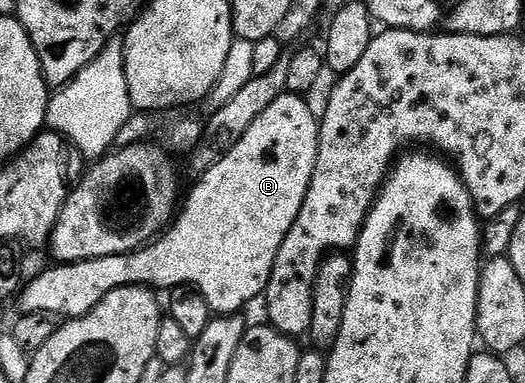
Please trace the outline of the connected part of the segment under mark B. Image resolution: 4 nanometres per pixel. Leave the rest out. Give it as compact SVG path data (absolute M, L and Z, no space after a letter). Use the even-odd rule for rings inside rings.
M287 91L283 93L280 99L276 99L276 103L272 103L272 107L267 107L264 115L260 115L260 119L256 119L256 123L252 123L252 127L248 127L248 131L244 131L244 139L240 139L240 143L236 143L236 147L232 147L223 157L217 158L199 176L203 177L195 183L194 190L187 197L185 194L184 200L181 202L176 216L173 218L172 224L157 239L151 240L149 243L143 245L141 249L135 249L133 253L121 253L120 255L112 255L111 257L101 257L95 261L51 264L51 269L46 269L39 277L34 277L31 281L29 278L25 282L24 288L16 297L16 302L18 301L20 307L19 310L22 313L53 313L60 319L73 319L75 317L82 317L88 311L92 311L92 307L96 307L100 303L100 299L104 299L104 295L108 295L120 287L144 285L155 291L169 291L177 287L177 285L188 285L192 289L198 289L200 295L204 295L204 299L208 299L210 308L215 314L241 314L243 312L242 308L245 305L252 304L257 297L259 300L265 294L266 284L272 275L272 267L276 263L276 255L280 251L280 243L284 243L284 235L288 235L288 231L292 231L292 223L296 223L296 215L300 215L300 207L304 203L304 195L308 195L308 183L312 183L312 171L316 167L316 151L318 150L319 118L316 116L316 113L310 110L310 105L306 100L307 98L305 96L295 95Z

